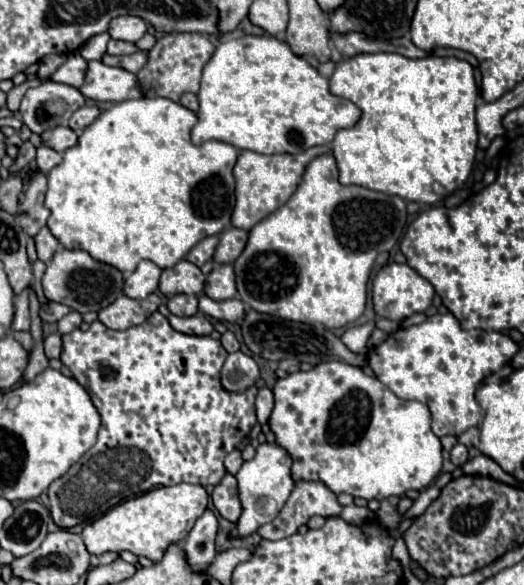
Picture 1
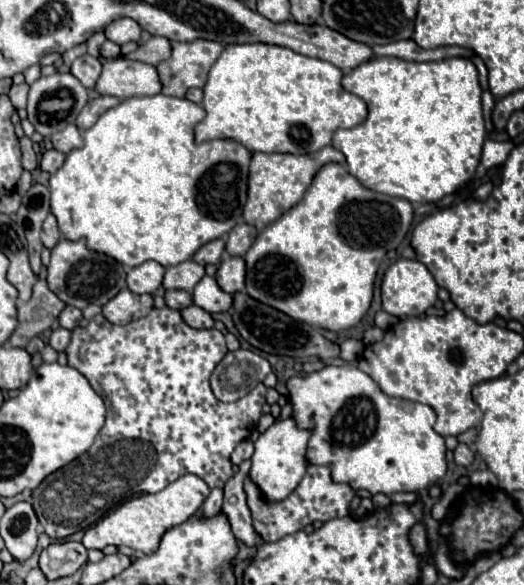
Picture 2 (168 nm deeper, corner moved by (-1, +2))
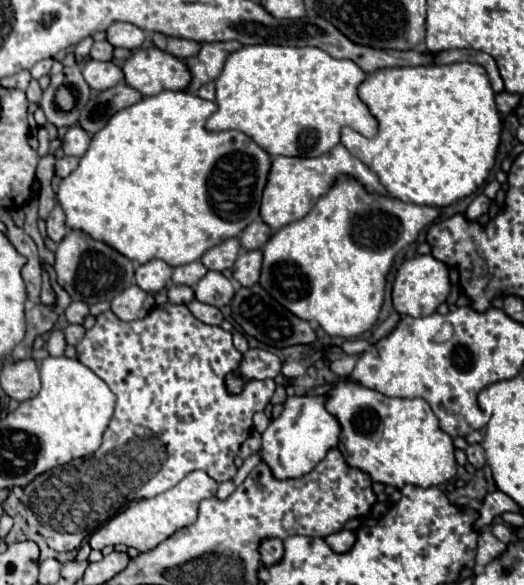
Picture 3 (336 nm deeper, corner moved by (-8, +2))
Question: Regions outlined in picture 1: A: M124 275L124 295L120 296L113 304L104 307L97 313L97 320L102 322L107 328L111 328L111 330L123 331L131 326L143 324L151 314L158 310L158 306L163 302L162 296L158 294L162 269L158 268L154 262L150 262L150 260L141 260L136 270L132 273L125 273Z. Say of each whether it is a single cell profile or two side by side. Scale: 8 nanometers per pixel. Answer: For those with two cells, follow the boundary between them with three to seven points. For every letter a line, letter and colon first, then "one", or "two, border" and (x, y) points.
A: two, border (157, 293), (152, 292), (143, 300), (133, 299), (124, 295)

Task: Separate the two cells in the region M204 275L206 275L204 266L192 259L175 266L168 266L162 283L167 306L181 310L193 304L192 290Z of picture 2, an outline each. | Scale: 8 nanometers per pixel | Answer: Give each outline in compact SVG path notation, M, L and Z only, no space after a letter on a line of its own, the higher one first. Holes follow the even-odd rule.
M185 260L181 264L168 266L163 277L163 290L179 289L192 293L197 282L206 275L204 266L194 260Z
M164 290L163 296L167 306L169 308L174 308L175 310L181 310L187 308L190 304L193 304L192 293L187 292L186 290Z

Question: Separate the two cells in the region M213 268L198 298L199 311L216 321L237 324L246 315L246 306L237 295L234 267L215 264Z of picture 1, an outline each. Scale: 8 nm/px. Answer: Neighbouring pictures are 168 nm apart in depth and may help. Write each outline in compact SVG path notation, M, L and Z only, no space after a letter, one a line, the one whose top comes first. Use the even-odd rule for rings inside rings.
M215 264L208 274L203 293L215 302L238 297L232 264Z
M201 293L198 302L201 313L226 324L237 324L246 315L246 306L238 297L223 300L222 302L215 302L204 293Z

